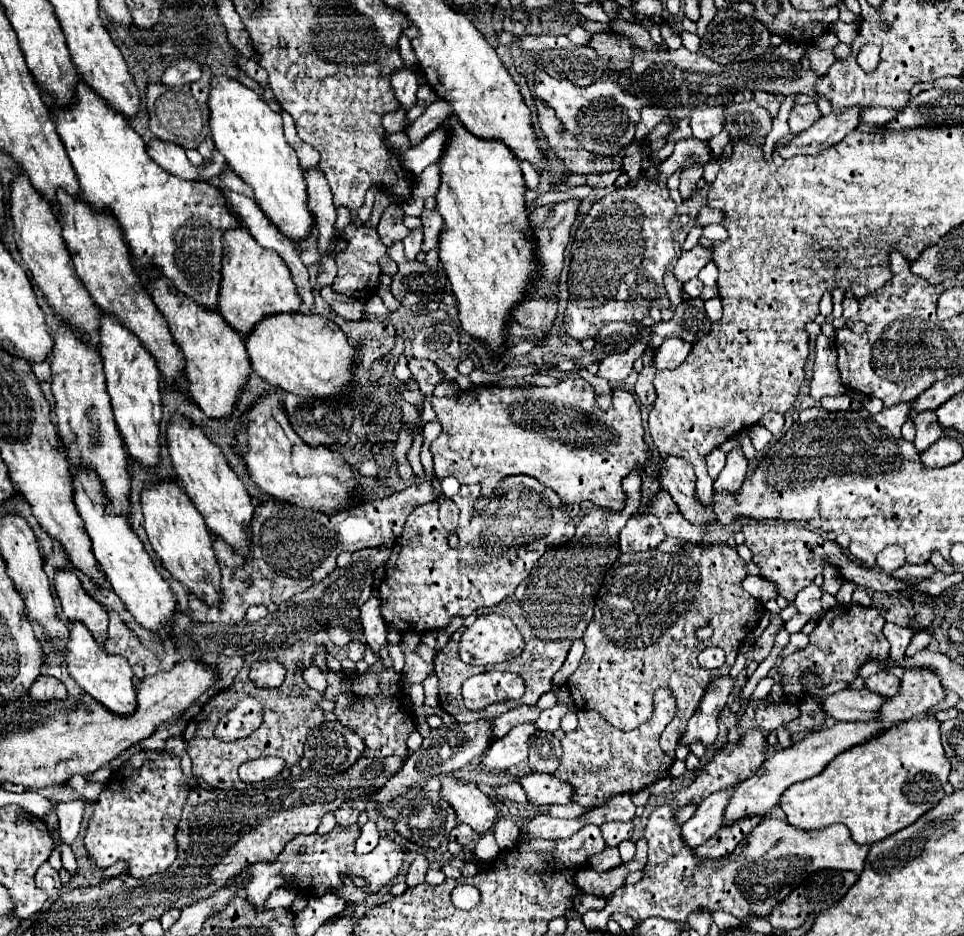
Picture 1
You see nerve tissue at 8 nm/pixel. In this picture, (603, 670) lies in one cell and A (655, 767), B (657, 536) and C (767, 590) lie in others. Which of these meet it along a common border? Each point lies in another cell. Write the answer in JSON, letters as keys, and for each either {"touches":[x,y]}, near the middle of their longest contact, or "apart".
{"A":{"touches":[642,724]},"B":{"touches":[645,550]},"C":{"touches":[750,593]}}

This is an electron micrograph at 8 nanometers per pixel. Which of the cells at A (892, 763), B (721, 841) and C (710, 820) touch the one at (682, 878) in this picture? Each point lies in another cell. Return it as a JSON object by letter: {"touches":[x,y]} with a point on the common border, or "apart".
{"A":{"touches":[826,827]},"B":{"touches":[708,858]},"C":{"touches":[683,841]}}

